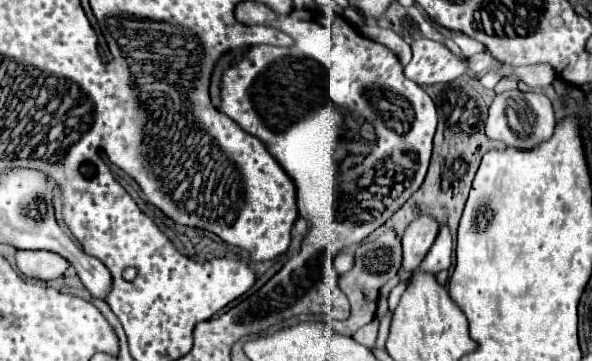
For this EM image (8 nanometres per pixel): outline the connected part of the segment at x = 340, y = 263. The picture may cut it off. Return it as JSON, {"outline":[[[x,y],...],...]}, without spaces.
{"outline":[[[344,249],[342,253],[338,253],[338,255],[334,257],[334,265],[336,265],[336,271],[338,271],[338,275],[346,273],[346,271],[352,267],[352,261],[354,261],[354,253],[352,253],[352,251]]]}

